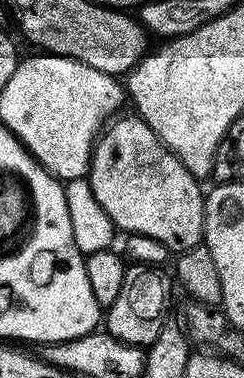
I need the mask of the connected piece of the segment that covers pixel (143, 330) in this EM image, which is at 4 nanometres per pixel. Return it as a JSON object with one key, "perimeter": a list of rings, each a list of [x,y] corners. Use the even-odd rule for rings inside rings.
{"perimeter":[[[131,263],[128,268],[130,277],[120,286],[116,302],[105,309],[104,331],[124,344],[131,344],[143,350],[160,338],[160,330],[168,323],[166,303],[170,300],[170,288],[161,267],[152,264]]]}

